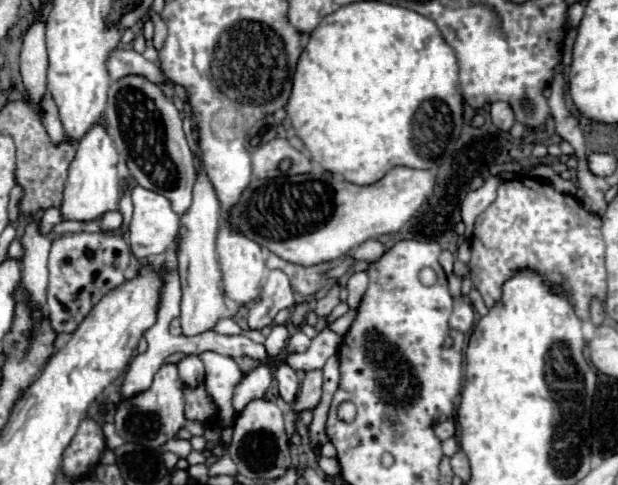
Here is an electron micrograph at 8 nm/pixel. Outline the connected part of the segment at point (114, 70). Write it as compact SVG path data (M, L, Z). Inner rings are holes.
M130 48L112 50L112 54L108 58L108 74L112 80L120 80L126 74L140 74L156 84L162 84L166 80L166 76L158 68L158 64L148 62L142 54L134 52Z

